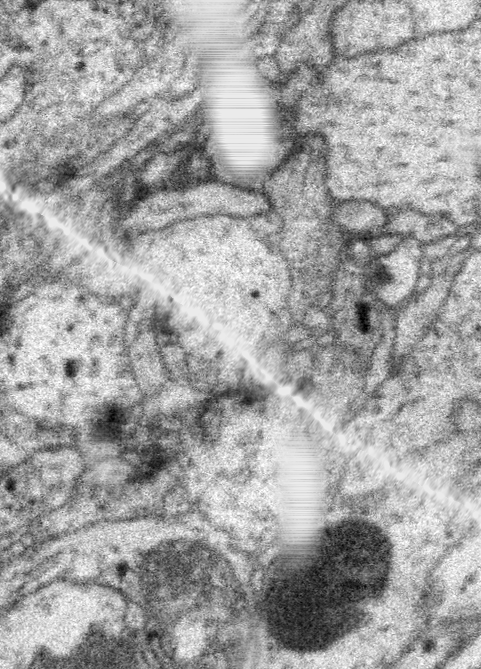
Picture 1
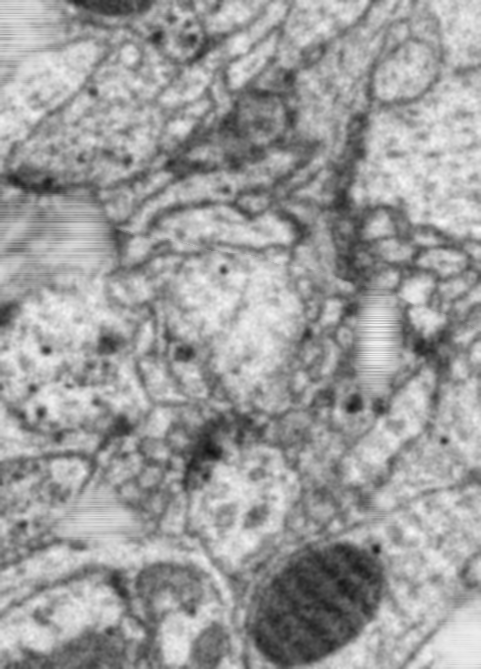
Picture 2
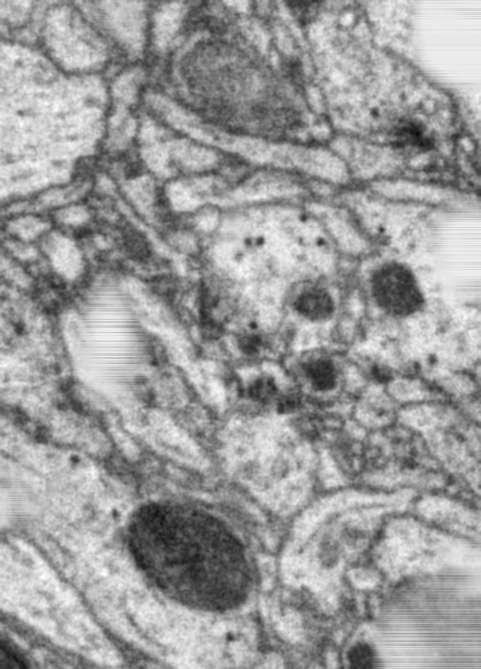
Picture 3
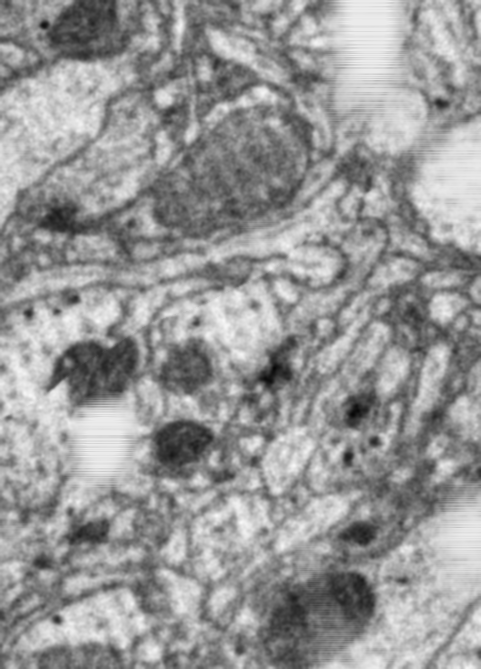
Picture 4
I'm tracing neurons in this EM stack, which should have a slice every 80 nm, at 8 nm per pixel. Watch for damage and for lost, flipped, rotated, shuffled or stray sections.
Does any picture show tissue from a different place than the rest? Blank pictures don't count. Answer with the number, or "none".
none

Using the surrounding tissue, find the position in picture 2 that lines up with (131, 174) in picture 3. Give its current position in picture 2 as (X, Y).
(351, 213)

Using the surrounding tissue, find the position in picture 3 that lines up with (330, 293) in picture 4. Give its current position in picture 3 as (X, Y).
(164, 228)

